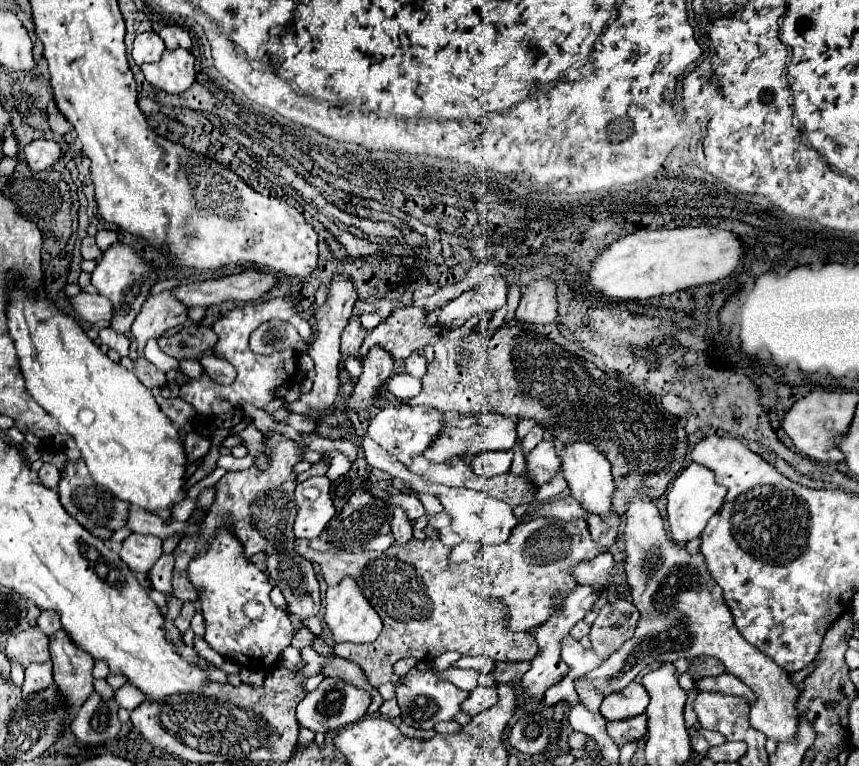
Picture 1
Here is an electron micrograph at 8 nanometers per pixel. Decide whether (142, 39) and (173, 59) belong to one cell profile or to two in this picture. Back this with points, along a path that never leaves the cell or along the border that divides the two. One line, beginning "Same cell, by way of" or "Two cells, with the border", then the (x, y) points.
Two cells, with the border (140, 67), (142, 64), (157, 62), (158, 60), (160, 60), (162, 54), (167, 49)

